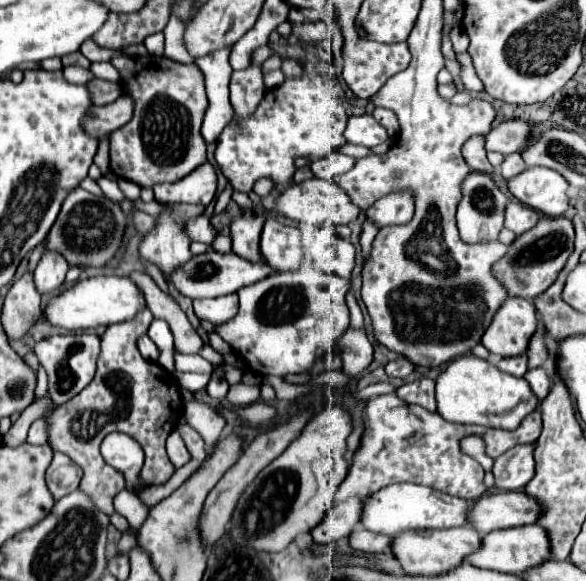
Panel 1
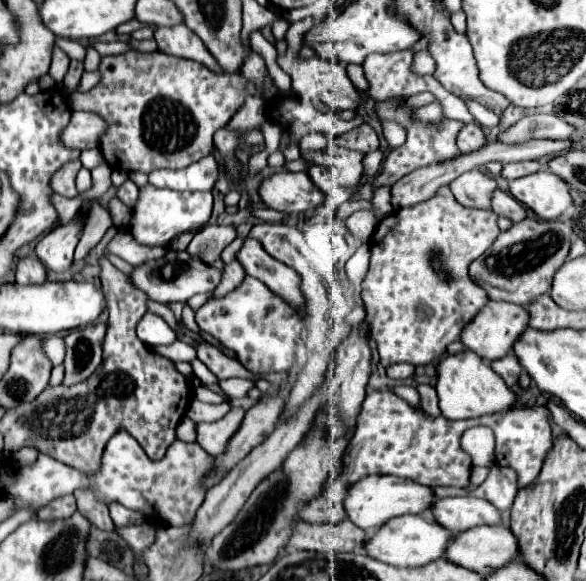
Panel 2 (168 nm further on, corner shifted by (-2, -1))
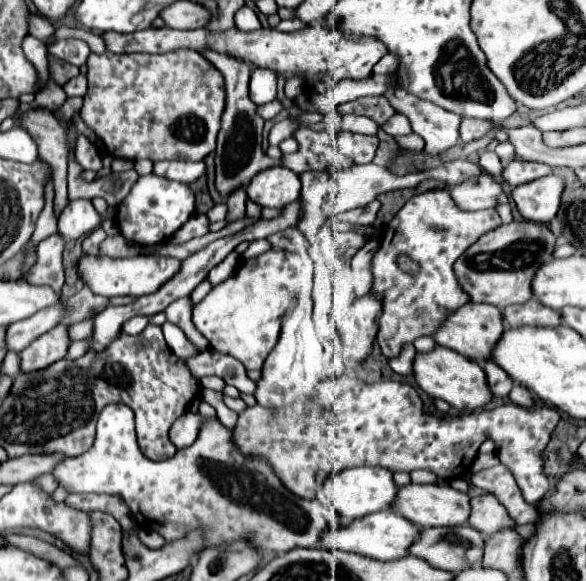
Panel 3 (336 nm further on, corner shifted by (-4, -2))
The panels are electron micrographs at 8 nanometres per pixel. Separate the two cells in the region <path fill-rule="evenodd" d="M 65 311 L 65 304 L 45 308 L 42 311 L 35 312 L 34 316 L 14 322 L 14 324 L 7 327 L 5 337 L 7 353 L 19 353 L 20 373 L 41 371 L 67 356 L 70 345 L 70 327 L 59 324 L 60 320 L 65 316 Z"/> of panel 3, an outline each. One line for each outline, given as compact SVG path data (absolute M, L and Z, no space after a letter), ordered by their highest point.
M65 304L56 307L45 308L35 312L34 316L14 322L7 327L6 348L7 353L19 353L36 340L46 334L48 330L59 325L65 316Z
M59 324L19 352L20 373L38 372L67 356L70 327Z

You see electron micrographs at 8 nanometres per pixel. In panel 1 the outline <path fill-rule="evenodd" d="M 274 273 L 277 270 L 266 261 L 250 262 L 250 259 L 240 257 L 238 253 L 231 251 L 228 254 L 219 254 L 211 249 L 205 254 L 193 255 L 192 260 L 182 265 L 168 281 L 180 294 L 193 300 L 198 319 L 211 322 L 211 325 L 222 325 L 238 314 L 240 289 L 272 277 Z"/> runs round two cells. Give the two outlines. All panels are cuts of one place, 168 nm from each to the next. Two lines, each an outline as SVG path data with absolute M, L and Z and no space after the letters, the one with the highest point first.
M211 249L205 254L193 255L192 260L182 265L173 277L168 278L168 281L180 294L194 301L195 298L217 298L226 294L238 294L241 288L272 277L274 273L277 273L277 270L266 261L250 262L250 259L240 257L238 253L231 251L228 254L219 254Z
M233 293L217 298L195 298L193 308L201 321L211 322L211 325L222 325L238 314L239 295Z

